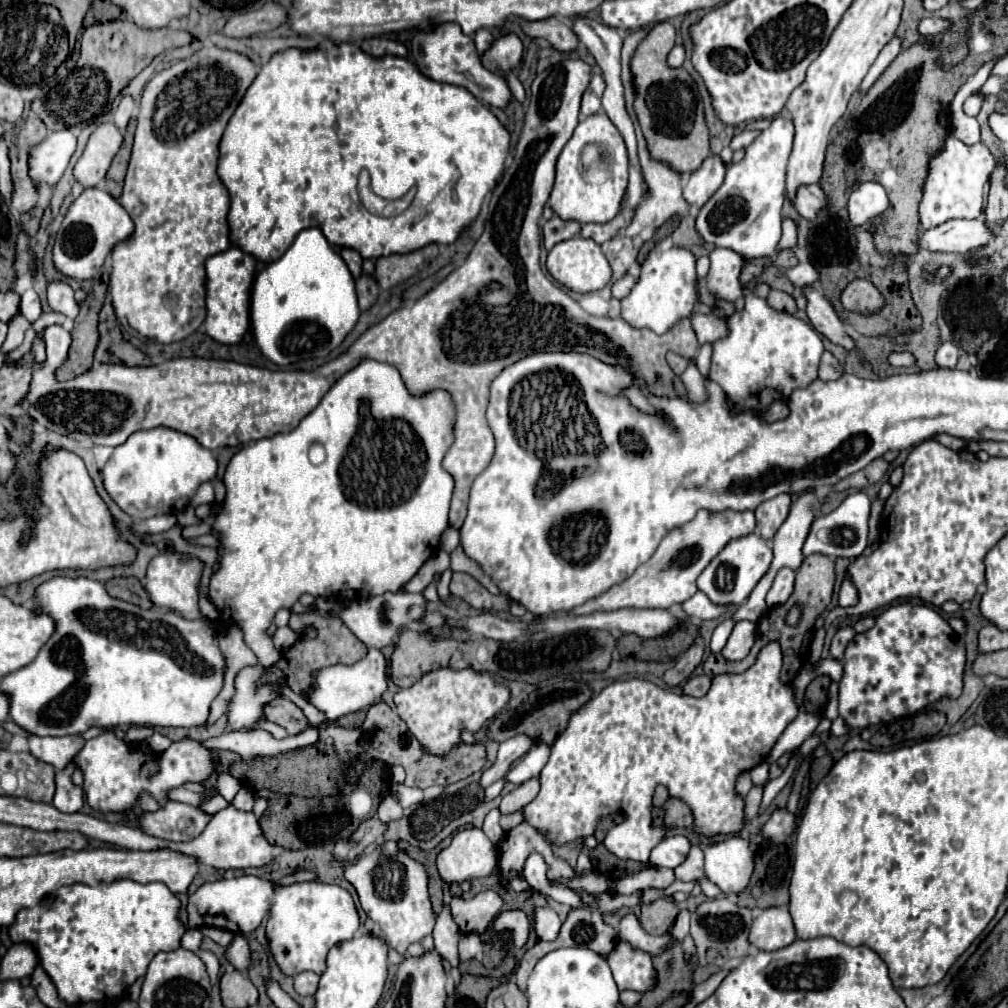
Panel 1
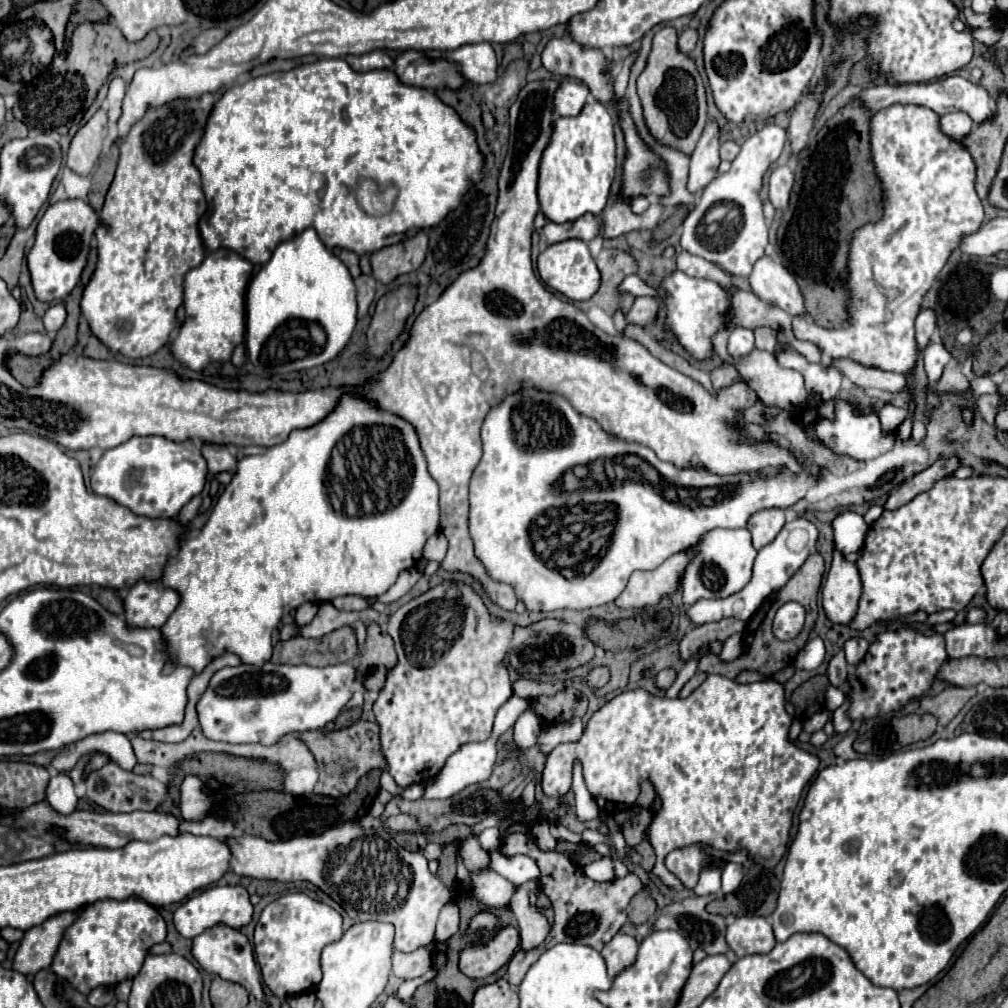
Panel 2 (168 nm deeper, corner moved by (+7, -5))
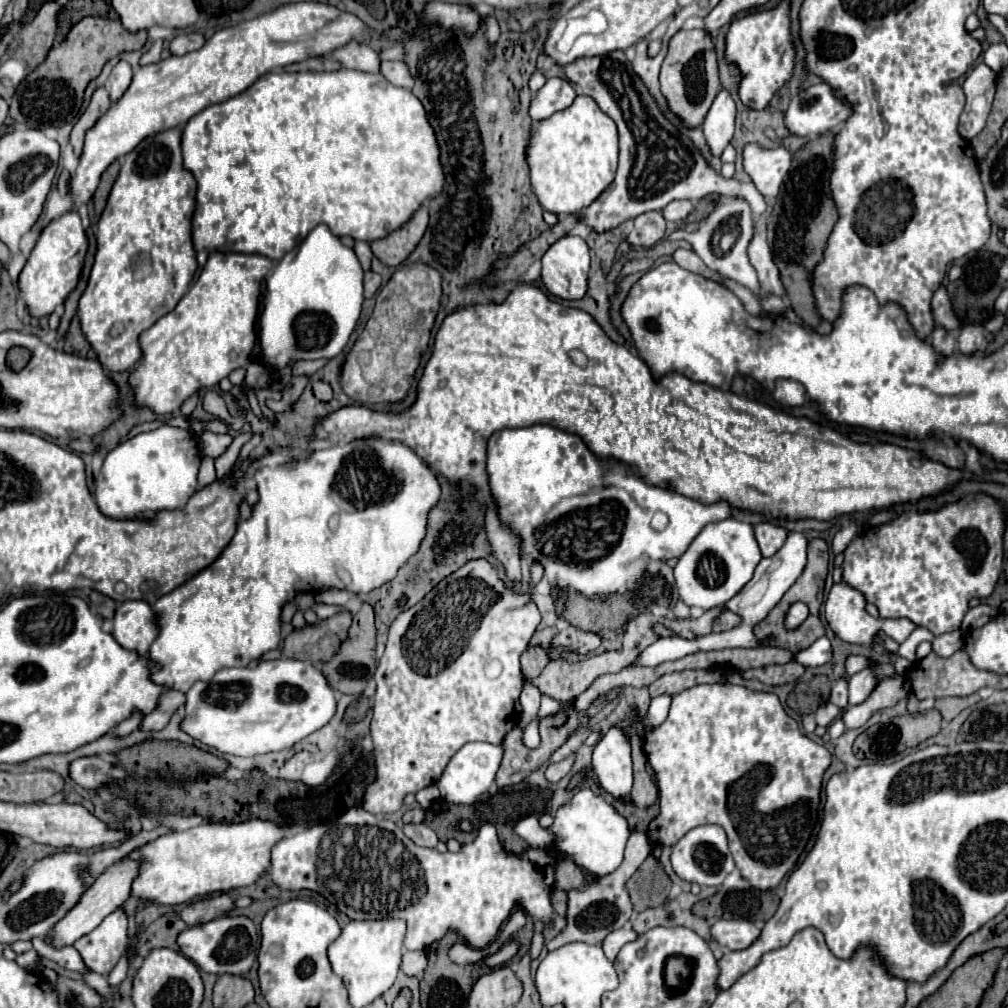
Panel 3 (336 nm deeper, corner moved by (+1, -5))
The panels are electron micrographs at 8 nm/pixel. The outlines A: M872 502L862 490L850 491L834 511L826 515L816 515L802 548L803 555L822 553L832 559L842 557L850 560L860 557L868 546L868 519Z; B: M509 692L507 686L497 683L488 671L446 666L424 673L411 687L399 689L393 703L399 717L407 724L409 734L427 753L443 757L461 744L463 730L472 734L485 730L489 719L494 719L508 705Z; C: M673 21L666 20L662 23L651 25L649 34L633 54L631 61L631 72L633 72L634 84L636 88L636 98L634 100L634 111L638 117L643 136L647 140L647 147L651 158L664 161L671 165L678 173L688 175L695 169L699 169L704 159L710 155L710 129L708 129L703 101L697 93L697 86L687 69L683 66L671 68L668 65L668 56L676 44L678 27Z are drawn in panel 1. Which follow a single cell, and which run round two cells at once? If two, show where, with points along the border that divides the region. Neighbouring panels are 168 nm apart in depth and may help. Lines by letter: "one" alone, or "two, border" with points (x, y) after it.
A: one
B: one
C: one

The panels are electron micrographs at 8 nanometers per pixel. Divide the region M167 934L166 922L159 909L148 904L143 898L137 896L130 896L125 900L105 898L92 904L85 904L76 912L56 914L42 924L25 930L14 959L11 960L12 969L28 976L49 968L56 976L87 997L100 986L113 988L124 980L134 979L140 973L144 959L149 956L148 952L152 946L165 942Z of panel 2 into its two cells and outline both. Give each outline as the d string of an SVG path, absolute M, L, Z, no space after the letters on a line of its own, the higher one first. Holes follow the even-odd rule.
M130 896L125 900L98 900L85 904L76 911L73 921L64 929L63 938L57 946L49 969L87 997L100 986L113 988L124 980L134 979L140 973L152 946L165 942L167 934L166 922L159 909L143 898Z
M75 913L56 914L42 924L25 930L14 959L11 960L12 969L28 976L49 968L63 938L64 929L73 921Z

